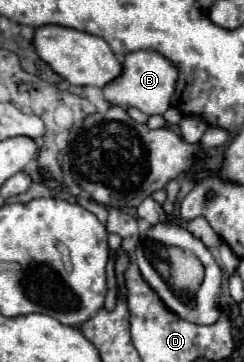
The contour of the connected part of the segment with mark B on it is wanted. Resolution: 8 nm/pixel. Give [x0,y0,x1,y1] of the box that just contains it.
[103,49,179,115]

